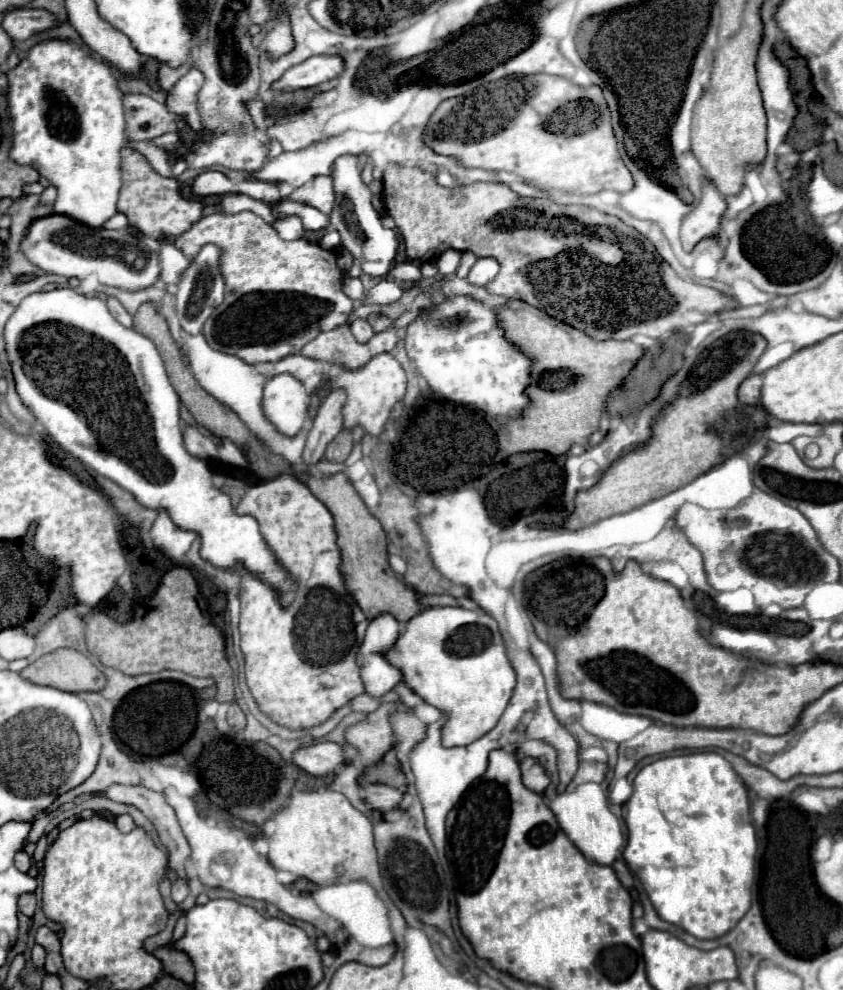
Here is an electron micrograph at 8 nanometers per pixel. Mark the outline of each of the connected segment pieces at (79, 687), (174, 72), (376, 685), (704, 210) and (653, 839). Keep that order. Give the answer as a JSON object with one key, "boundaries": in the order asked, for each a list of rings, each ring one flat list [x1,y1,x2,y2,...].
{"boundaries":[[[55,650,41,656,21,676,39,686,51,686,65,692,99,692,105,686,105,676,95,670,89,658,79,656,77,650]],[[161,64,159,68,159,82,163,90,171,90,179,80,179,68,171,68,169,64]],[[383,614,369,624,365,642,357,654,357,664,361,668,365,692,373,698,385,696,403,680,401,670,395,668,385,656,395,646,399,634,401,624,391,614]],[[705,176,701,184,701,200,695,204,683,218,681,224,681,242,685,250,693,250,703,238,717,236,721,218,727,210,725,196,715,188,715,184]],[[697,752,697,754,687,754,687,756,671,756,671,758,661,758,655,760,651,764,647,764,633,780,633,794,631,798,625,802,625,824,627,824,627,846,623,852,623,858,627,862,627,866,631,868,633,874,637,874,637,878,641,880,651,904,655,906,657,914,661,920,671,922,675,926,681,926,683,930,687,930,689,934,693,934,695,938,721,938,723,934,727,934,729,930,733,930,737,926,737,922,747,914,747,910,751,908,752,887,756,885,759,876,755,874,755,858,757,858,757,838,755,830,751,824,737,824,737,818,743,816,749,810,749,794,745,784,741,782,739,774,733,770,733,766,717,752]]]}

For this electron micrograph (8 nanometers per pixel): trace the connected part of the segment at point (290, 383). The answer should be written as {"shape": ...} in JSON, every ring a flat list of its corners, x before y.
{"shape":[[279,374,265,384,261,406,265,418,287,438,297,436,309,418,309,394,303,384,289,374]]}

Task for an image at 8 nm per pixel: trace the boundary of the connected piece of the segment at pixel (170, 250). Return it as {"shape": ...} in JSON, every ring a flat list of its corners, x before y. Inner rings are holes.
{"shape":[[165,242,159,252,159,262,161,262,161,280,167,286,173,286,179,282,181,274,189,268,189,258,181,254,171,242]]}

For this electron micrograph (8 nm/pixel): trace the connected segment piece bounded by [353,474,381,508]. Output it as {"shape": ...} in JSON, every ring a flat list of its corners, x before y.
{"shape":[[365,474,361,480,357,480,355,484,355,490,357,490,357,494,363,498,363,502,369,506,369,508,373,508,373,506,377,506,379,504,379,488,377,488,377,484,375,484,375,480,373,480,373,476,371,474]]}

